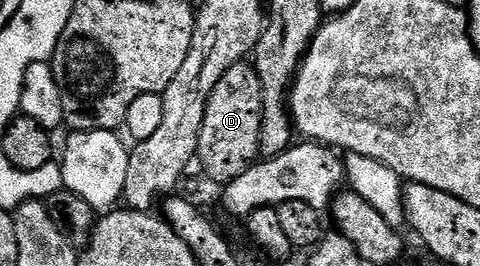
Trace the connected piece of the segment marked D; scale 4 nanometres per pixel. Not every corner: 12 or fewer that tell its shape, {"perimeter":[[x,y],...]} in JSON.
{"perimeter":[[229,67],[201,123],[203,177],[225,187],[260,160],[261,79]]}

